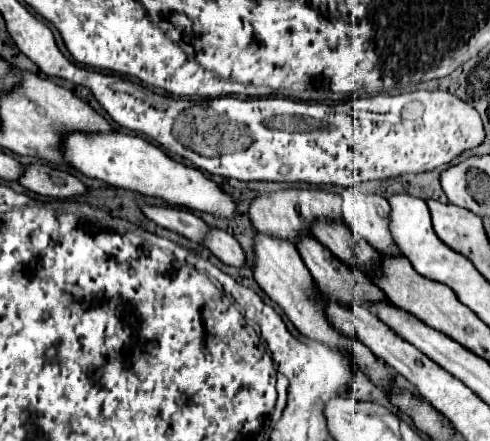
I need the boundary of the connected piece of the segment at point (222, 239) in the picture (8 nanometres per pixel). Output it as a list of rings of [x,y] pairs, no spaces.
[[[210,228],[208,236],[206,236],[206,248],[224,264],[234,266],[234,268],[242,268],[246,266],[246,254],[242,250],[242,246],[236,242],[234,236],[230,236],[224,230],[218,228]]]

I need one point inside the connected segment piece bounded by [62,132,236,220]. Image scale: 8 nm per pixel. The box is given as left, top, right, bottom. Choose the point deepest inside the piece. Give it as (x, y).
(122, 160)

